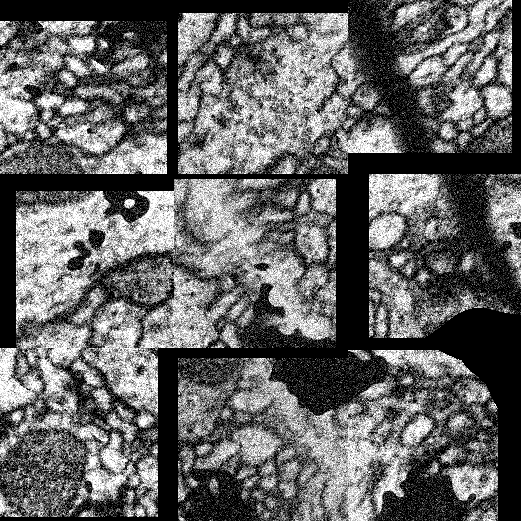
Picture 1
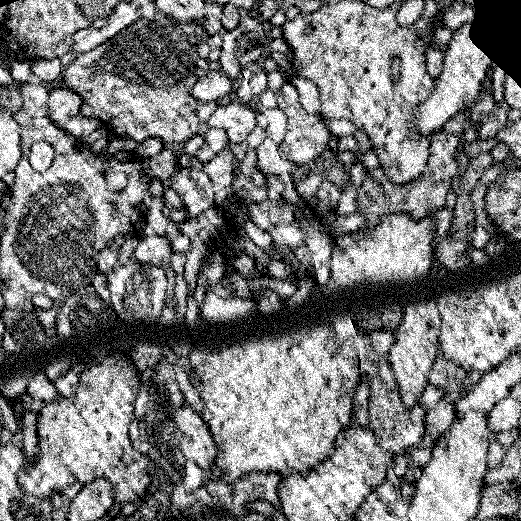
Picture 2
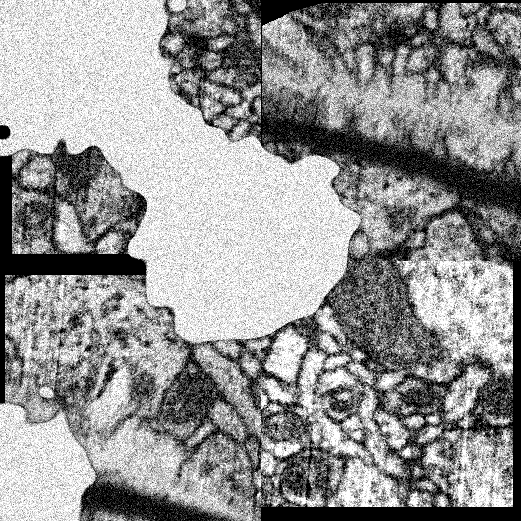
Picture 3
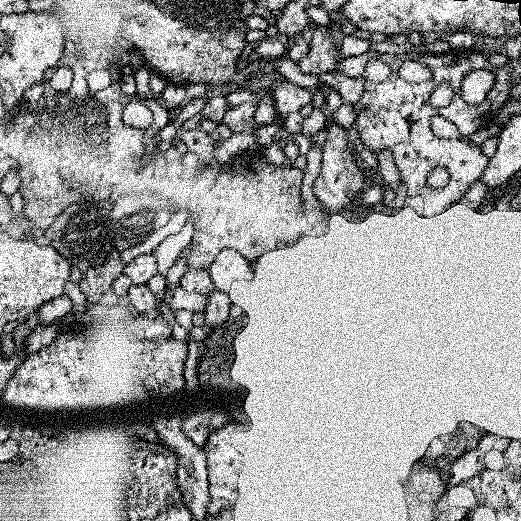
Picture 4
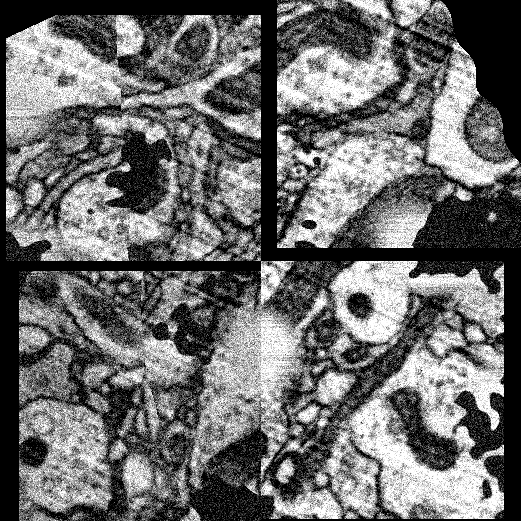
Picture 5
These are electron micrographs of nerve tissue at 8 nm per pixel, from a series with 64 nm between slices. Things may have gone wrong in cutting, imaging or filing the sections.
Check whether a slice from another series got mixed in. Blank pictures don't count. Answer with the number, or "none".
5

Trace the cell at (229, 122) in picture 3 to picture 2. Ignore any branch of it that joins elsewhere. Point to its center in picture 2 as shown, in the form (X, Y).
(171, 197)

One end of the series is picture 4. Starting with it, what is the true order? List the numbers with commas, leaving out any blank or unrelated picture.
4, 1, 2, 3

